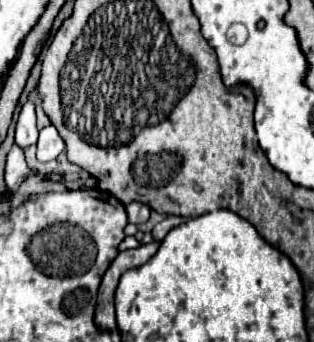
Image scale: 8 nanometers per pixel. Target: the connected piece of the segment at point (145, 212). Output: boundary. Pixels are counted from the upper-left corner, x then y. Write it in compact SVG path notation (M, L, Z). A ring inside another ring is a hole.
M130 203L126 207L126 211L128 211L128 221L134 223L134 225L146 223L148 217L150 217L150 207L144 205L144 203Z

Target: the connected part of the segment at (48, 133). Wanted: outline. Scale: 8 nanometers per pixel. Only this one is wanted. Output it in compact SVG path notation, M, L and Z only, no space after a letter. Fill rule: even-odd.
M48 125L40 131L38 139L38 161L52 161L64 151L64 141L58 135L54 125Z

